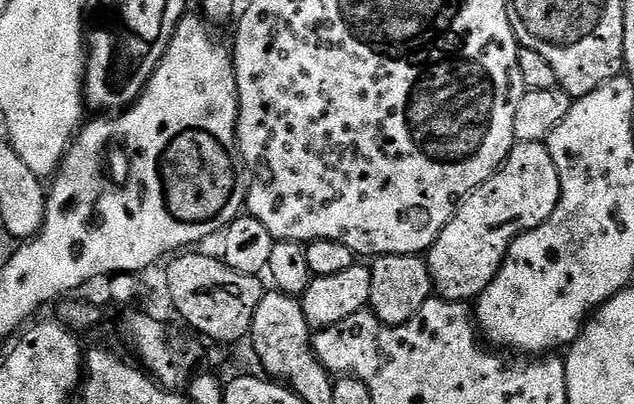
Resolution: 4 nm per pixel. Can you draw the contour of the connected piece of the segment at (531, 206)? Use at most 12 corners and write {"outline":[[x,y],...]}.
{"outline":[[517,143],[426,252],[435,294],[475,300],[554,213],[544,143]]}

